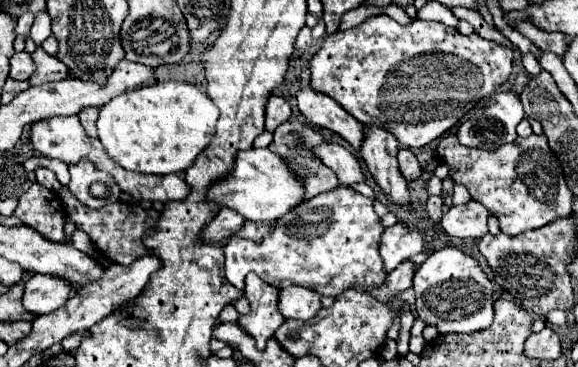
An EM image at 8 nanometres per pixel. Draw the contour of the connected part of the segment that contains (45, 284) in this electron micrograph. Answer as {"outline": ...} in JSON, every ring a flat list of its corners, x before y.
{"outline":[[34,275,25,283,22,303,34,315,52,313,70,297,70,285,56,277]]}

